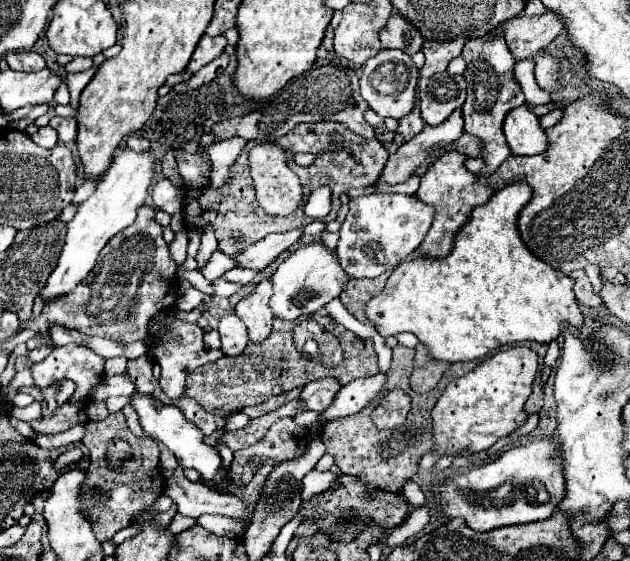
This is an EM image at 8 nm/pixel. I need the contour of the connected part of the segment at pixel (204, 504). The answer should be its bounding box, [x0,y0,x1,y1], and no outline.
[164,465,251,521]

